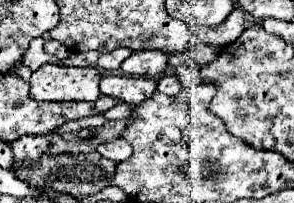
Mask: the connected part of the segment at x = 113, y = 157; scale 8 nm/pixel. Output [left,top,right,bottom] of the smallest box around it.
[98,139,132,161]

